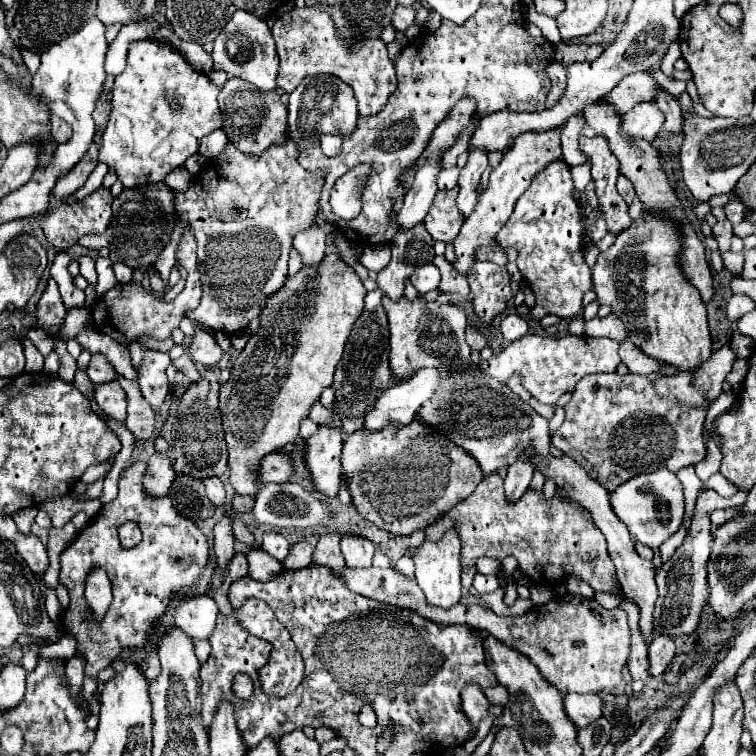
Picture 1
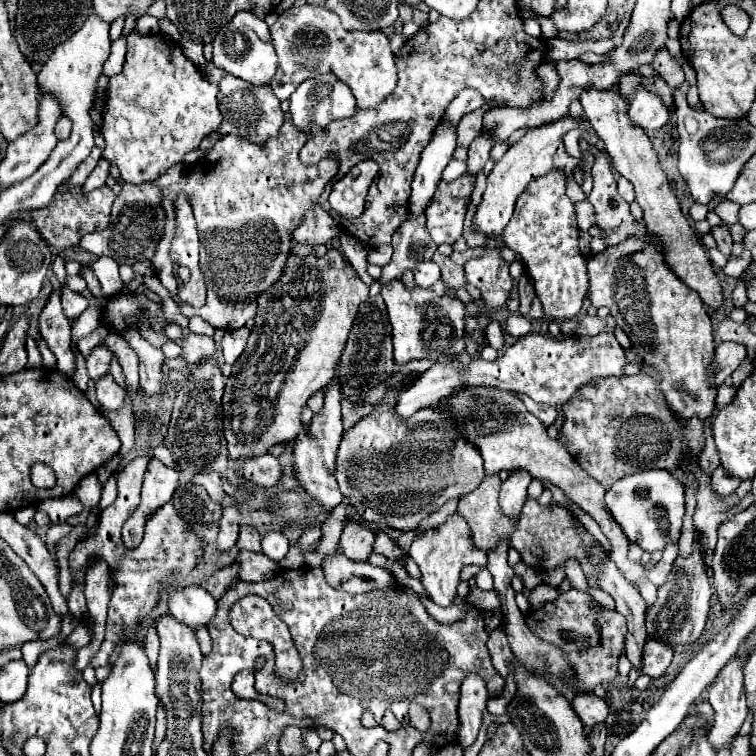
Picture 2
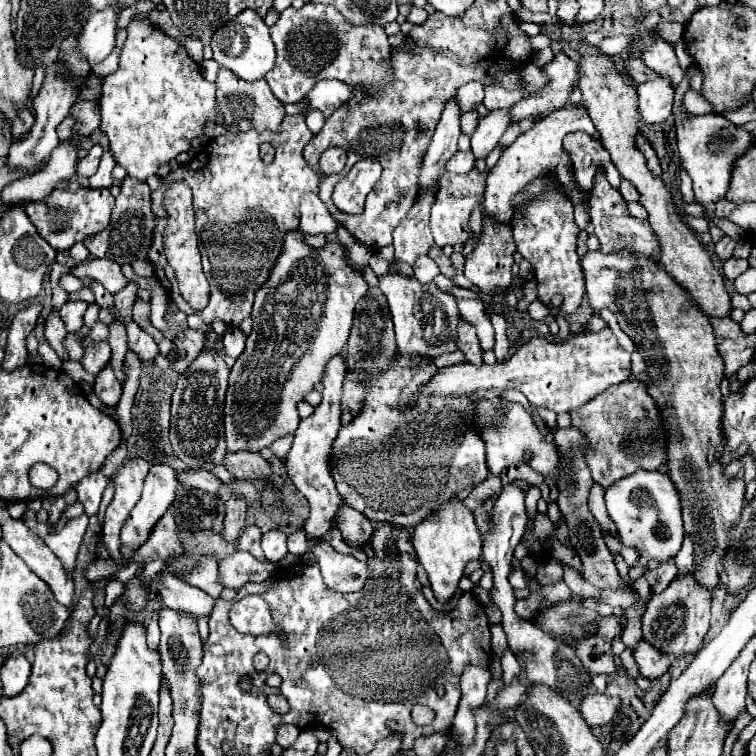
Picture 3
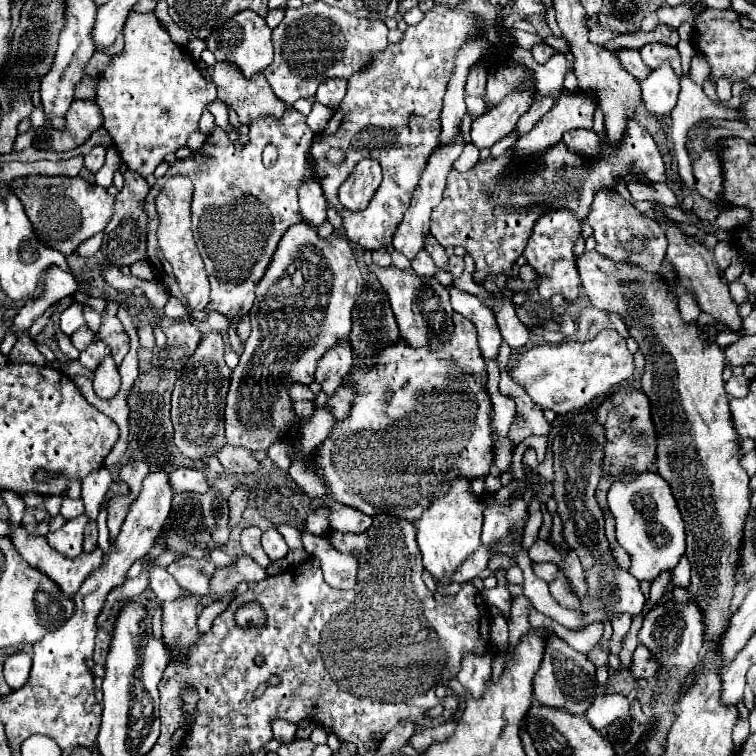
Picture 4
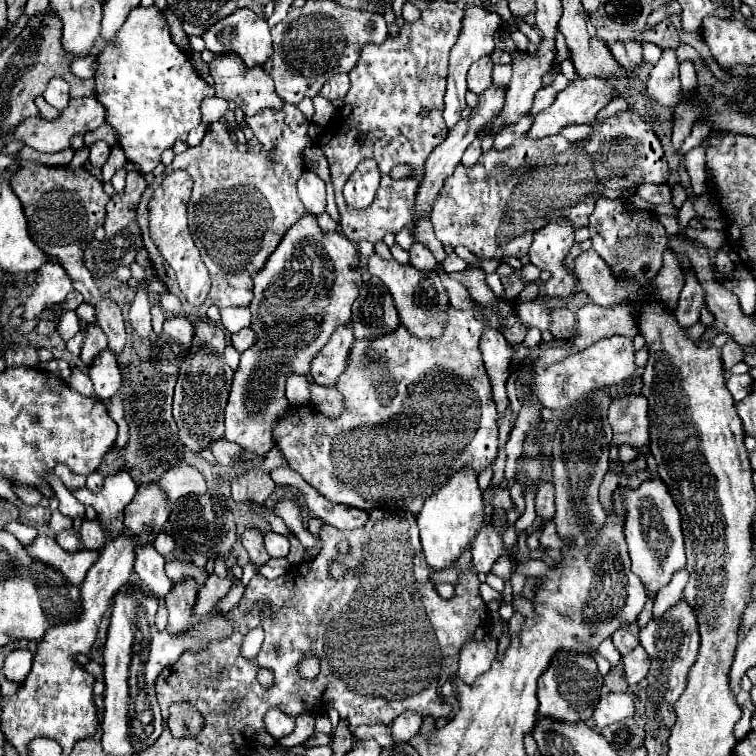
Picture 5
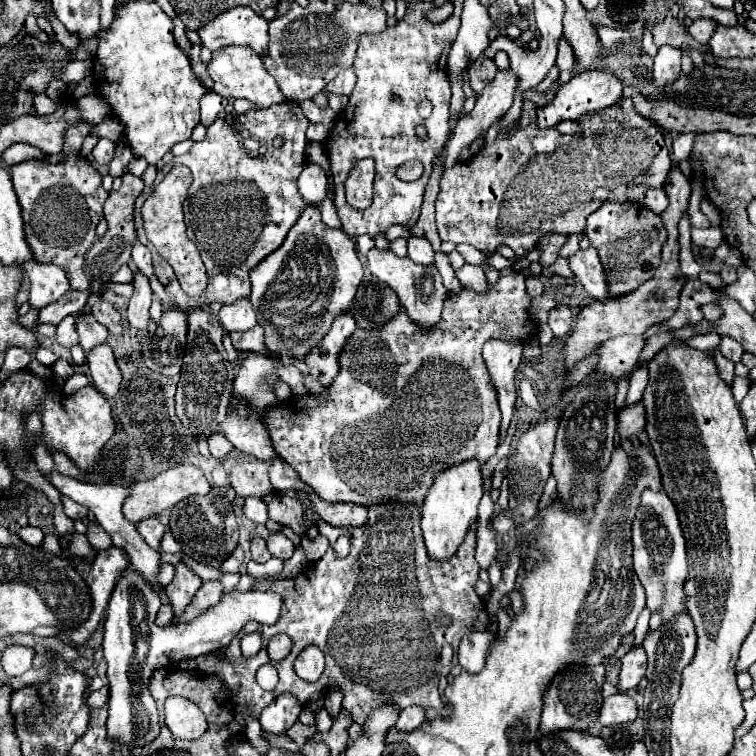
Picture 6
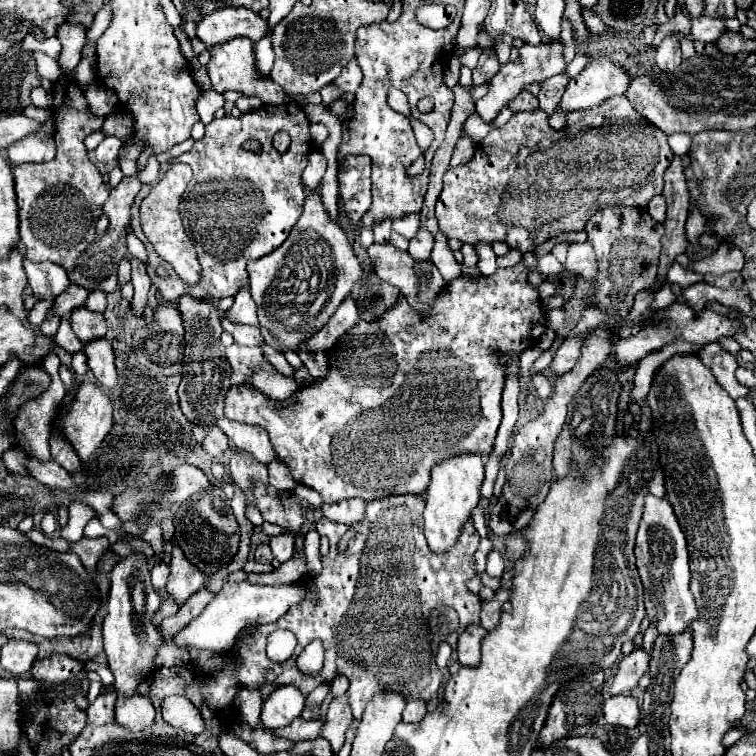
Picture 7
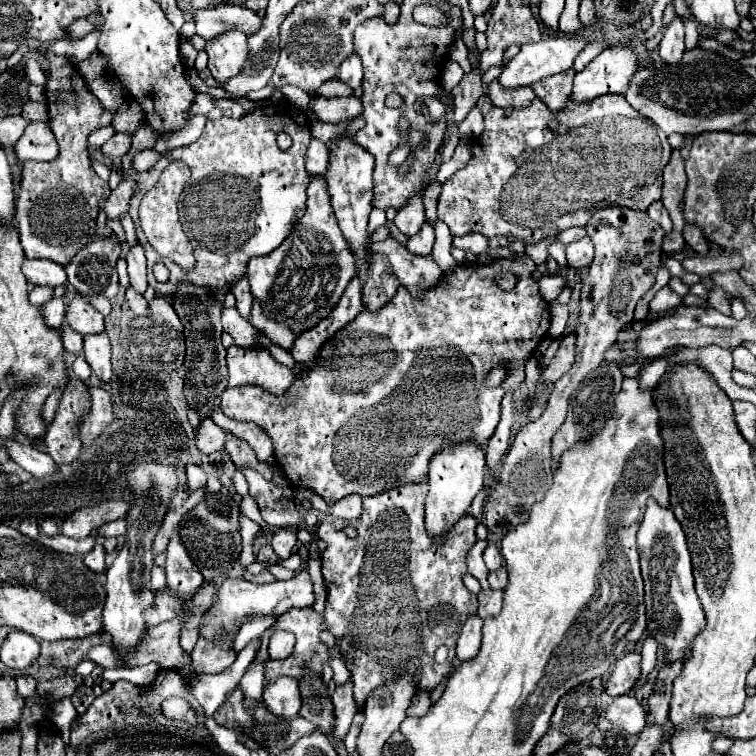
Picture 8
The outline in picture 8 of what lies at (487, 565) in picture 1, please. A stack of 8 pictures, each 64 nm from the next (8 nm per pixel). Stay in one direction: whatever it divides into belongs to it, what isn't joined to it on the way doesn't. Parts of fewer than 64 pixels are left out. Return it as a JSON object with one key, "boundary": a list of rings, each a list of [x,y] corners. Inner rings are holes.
{"boundary":[[[452,444],[430,460],[426,494],[426,532],[436,544],[444,544],[450,528],[468,514],[468,508],[484,486],[484,448],[480,444]]]}

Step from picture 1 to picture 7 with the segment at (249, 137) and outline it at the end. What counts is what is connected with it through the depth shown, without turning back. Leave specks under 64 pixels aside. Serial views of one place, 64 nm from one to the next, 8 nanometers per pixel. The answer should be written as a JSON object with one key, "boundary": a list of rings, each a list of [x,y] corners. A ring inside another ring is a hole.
{"boundary":[[[236,38],[232,42],[226,42],[224,46],[216,46],[216,50],[208,50],[212,54],[210,62],[208,62],[208,76],[212,80],[212,88],[220,94],[224,94],[226,90],[236,90],[244,96],[252,96],[252,98],[260,98],[262,104],[284,104],[288,102],[288,96],[284,94],[282,86],[276,86],[276,82],[272,82],[268,76],[262,76],[256,68],[256,54],[254,54],[254,46],[252,42],[248,42],[248,38]]]}

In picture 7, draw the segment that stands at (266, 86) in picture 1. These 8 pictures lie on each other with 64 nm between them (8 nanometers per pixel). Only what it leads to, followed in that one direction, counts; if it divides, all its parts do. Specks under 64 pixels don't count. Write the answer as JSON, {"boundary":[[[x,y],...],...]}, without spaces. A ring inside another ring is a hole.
{"boundary":[[[248,8],[216,10],[216,14],[202,18],[196,26],[196,36],[206,44],[206,48],[214,48],[234,38],[250,38],[256,44],[266,36],[266,32],[268,22]]]}

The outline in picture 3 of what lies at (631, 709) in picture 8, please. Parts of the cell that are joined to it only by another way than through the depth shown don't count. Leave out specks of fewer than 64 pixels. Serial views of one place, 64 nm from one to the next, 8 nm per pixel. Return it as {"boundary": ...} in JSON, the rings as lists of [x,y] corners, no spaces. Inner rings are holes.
{"boundary":[[[592,694],[582,700],[580,714],[590,728],[598,728],[598,726],[604,726],[606,722],[612,720],[612,716],[618,710],[618,704],[620,704],[620,700],[614,696]]]}

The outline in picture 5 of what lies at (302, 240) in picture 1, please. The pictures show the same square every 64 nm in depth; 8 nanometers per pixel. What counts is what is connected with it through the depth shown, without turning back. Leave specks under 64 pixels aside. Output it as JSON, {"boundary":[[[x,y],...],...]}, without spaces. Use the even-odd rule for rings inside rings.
{"boundary":[[[306,170],[298,182],[298,196],[306,208],[306,214],[322,216],[326,208],[326,184],[314,172]]]}

